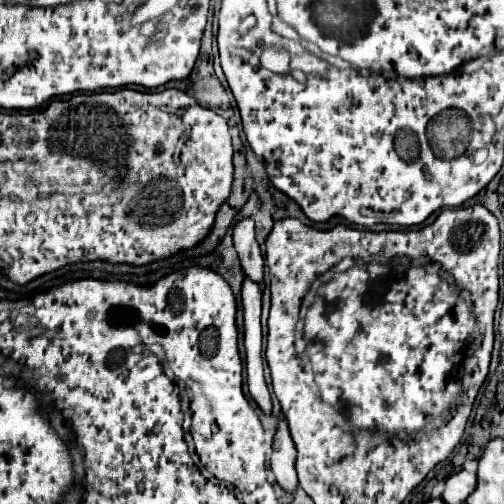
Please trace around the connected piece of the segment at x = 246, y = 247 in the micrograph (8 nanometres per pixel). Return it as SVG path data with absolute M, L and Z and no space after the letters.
M245 217L235 221L233 225L233 243L239 253L243 273L261 285L263 289L263 255L255 241L253 233L253 217Z

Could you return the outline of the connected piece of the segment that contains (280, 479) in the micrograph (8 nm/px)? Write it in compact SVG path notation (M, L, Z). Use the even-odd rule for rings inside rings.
M283 419L279 421L275 441L273 441L271 471L273 471L275 479L277 479L277 483L287 493L295 493L295 489L299 487L297 471L295 471L295 445L293 445L293 439L289 435L287 423Z

